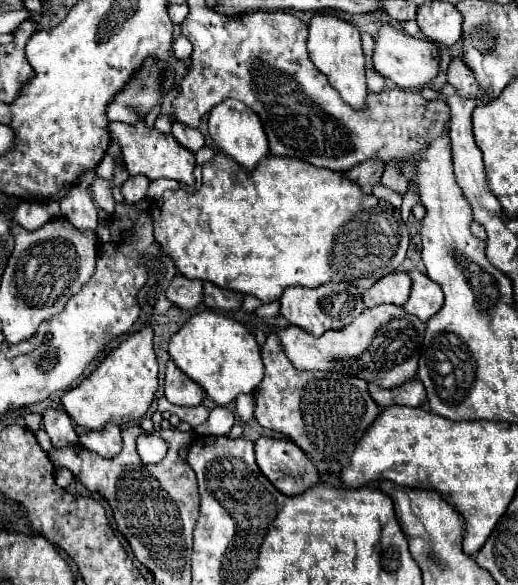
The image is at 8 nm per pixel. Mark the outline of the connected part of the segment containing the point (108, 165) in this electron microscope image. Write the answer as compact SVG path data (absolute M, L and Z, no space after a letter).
M106 154L106 156L102 158L102 162L96 166L96 174L98 174L98 176L102 176L102 178L112 178L114 166L116 166L116 162Z

